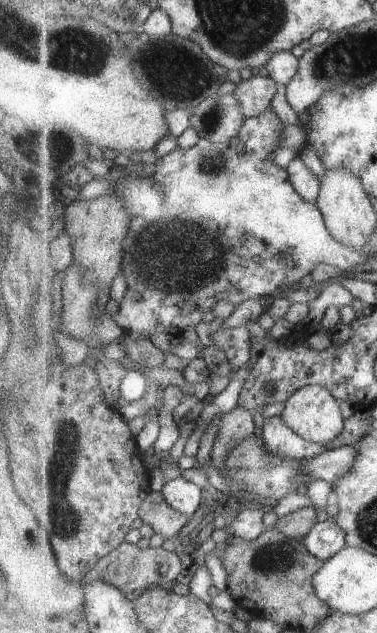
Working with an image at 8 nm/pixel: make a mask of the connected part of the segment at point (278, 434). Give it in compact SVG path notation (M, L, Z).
M284 415L266 418L263 428L263 438L271 455L294 457L306 461L329 450L330 443L312 442L302 438L287 422Z

